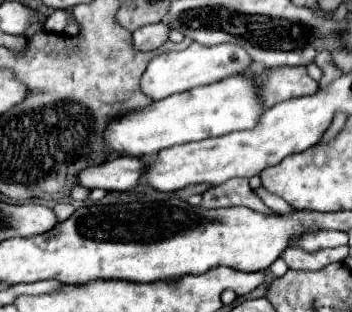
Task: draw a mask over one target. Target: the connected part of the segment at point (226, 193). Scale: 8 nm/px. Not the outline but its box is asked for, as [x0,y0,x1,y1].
[201,177,273,213]

